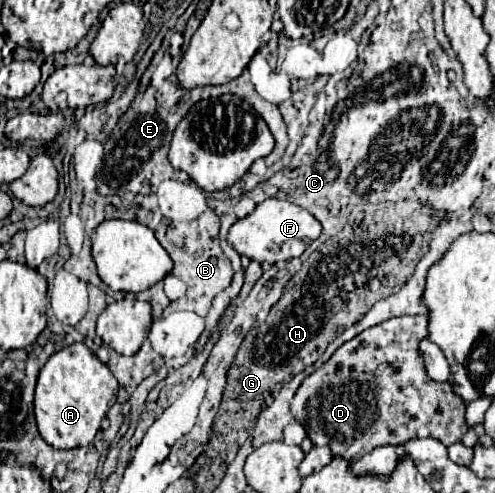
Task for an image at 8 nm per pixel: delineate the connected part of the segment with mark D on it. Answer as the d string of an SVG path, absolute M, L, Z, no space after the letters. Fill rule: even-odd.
M403 315L383 321L383 325L375 325L341 345L321 369L301 383L291 401L291 413L305 427L313 445L329 445L333 455L357 461L375 447L401 445L411 439L433 437L447 447L463 439L469 429L465 423L465 405L455 397L449 383L437 383L425 371L419 343L429 335L427 325L427 315Z

